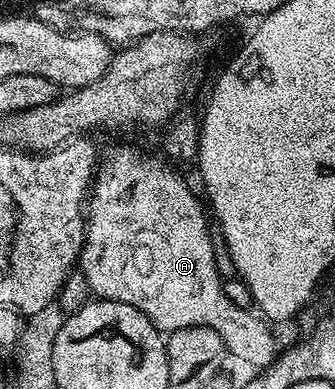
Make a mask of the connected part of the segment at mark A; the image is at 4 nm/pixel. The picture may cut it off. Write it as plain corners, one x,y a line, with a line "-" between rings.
128,146
118,147
105,162
103,159
99,163
92,183
86,203
84,247
78,268
86,276
96,298
138,308
138,312
146,315
162,332
191,326
210,328
222,336
224,349
231,357
233,354
238,361
256,366
252,368
268,366
278,356
273,327
259,313
230,304
230,296
226,296
224,291
225,279
216,267
218,246
212,243
214,230
205,203
198,194
197,198
187,180
170,163
140,150
131,150

